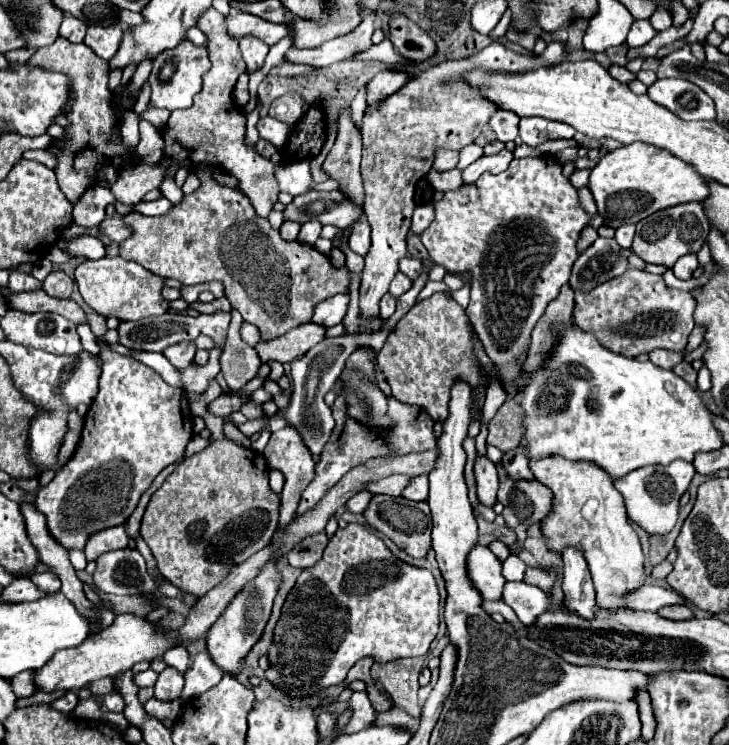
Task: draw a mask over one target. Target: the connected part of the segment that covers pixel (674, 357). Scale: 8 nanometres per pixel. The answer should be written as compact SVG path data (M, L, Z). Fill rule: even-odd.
M652 350L650 352L650 362L660 368L666 368L666 370L672 370L682 358L684 358L684 354L670 352L670 350Z

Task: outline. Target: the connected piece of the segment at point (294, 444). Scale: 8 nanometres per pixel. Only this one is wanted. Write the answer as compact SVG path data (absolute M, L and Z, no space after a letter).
M286 426L278 432L272 432L270 436L270 442L264 450L264 456L268 460L268 466L270 468L278 468L282 470L284 478L286 478L286 484L284 484L284 490L280 494L282 498L282 504L280 504L280 528L288 524L288 520L292 520L292 516L296 514L296 508L298 508L298 502L302 498L302 492L306 488L306 484L314 478L314 460L312 460L312 452L308 450L308 446L302 442L302 436L298 434L298 430L294 426Z

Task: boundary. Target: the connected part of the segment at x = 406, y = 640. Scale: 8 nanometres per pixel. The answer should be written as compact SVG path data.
M348 524L330 538L320 562L306 568L286 596L268 650L270 666L264 676L286 696L302 700L322 688L338 686L348 670L364 656L378 656L378 662L424 656L438 634L438 602L438 586L430 570L400 562L362 524Z

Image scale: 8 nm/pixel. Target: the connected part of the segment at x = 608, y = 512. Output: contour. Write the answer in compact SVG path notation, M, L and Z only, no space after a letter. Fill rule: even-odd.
M560 456L530 464L538 482L554 492L554 508L542 520L542 532L550 550L562 552L566 546L580 546L588 560L600 608L624 608L620 596L640 588L644 582L644 552L638 534L628 524L622 494L596 464L568 464Z

